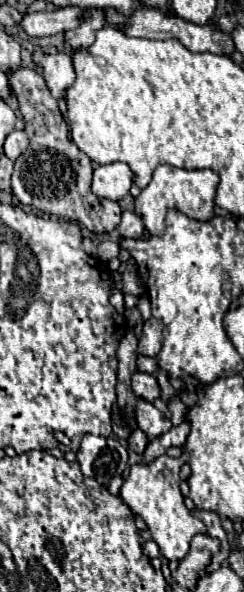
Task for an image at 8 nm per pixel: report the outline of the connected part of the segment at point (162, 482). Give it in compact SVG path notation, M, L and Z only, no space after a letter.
M182 447L182 455L179 459L162 455L156 457L152 463L138 463L130 469L128 479L124 481L120 489L122 501L140 515L154 537L154 541L160 547L160 553L168 561L182 561L190 549L190 541L198 533L206 533L204 521L192 515L192 511L184 505L184 497L180 493L180 467L188 462L189 453Z

